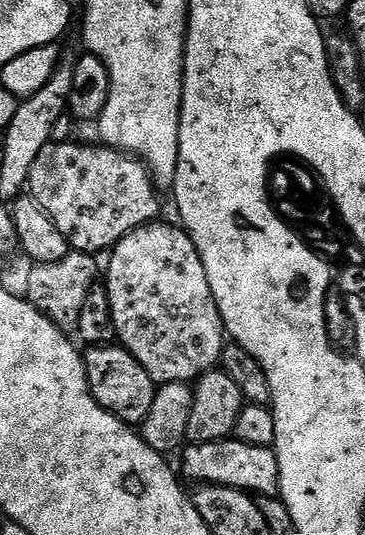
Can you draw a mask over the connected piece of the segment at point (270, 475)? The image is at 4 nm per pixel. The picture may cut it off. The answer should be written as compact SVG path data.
M232 437L219 439L215 443L201 443L196 447L187 445L182 448L181 454L184 471L182 474L196 479L196 484L236 487L238 491L254 493L259 497L279 495L279 462L271 447L258 447Z

